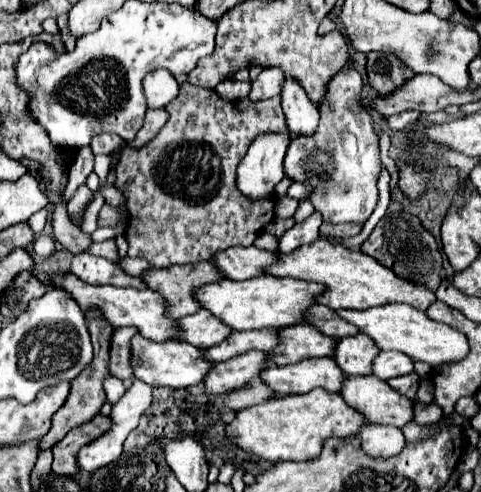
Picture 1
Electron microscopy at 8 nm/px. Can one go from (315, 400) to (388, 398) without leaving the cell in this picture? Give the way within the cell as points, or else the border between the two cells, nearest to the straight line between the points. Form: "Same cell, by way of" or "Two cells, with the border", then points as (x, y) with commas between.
Two cells, with the border (340, 393), (340, 397), (343, 397), (345, 399), (345, 402), (347, 402), (349, 406), (357, 408), (357, 410), (360, 410), (365, 415), (366, 423)

